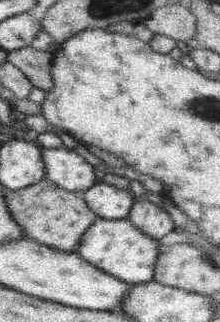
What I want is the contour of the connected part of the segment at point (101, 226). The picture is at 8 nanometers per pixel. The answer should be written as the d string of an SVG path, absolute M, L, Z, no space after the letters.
M98 219L80 238L75 253L101 271L129 284L149 282L155 274L160 241L149 237L126 219Z

